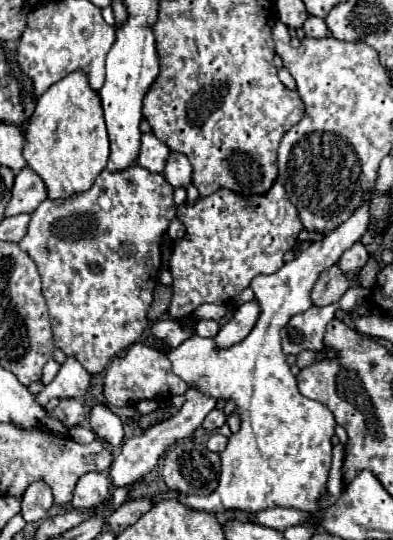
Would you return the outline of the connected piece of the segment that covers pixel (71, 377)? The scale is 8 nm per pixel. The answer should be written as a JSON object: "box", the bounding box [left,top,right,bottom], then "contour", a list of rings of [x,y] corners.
{"box":[36,355,90,407],"contour":[[[70,355],[62,365],[60,373],[56,375],[56,379],[36,395],[36,403],[44,407],[52,397],[58,397],[58,399],[82,397],[88,391],[88,387],[90,387],[88,371],[84,371],[82,363],[74,355]]]}

